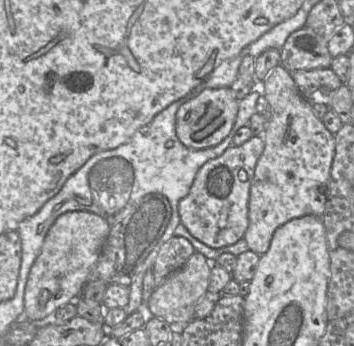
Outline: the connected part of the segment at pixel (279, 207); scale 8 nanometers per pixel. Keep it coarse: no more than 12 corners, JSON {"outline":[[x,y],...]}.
{"outline":[[281,64],[249,196],[249,250],[322,217],[335,139]]}

